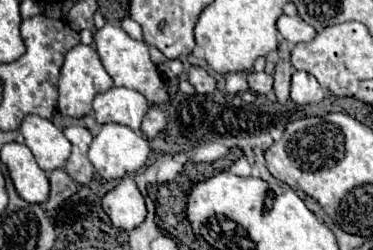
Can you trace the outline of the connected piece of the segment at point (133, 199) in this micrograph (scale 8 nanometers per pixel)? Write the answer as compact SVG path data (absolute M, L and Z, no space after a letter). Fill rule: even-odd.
M124 177L110 193L106 193L102 207L112 225L124 231L136 229L146 219L146 203L132 177Z

